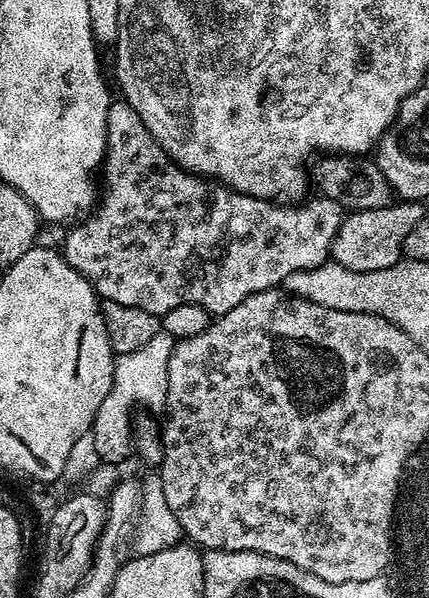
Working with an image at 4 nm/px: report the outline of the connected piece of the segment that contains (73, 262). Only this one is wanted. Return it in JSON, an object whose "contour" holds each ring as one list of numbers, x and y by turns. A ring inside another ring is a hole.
{"contour":[[114,102,111,103,106,118,106,155,103,156,100,165,100,199,89,215,79,219,71,227,75,228,67,234,66,241,60,244,60,251,65,256,68,266,72,266,72,270,82,275,102,300,120,302,120,306,136,306,140,310,148,310,148,314,159,318,165,318,169,312,176,311,182,303,195,304,196,307,203,308,206,312,214,312,210,314,219,317,232,310,232,306,240,306,240,302,244,302,244,298,252,294,285,285,286,279,294,272,303,272,327,263,330,243,336,238,336,230,340,230,344,209,335,200,317,199,307,199,305,202,287,206,282,202,261,200,243,192,232,192,217,182,211,182,207,177,195,176,193,172,186,171,167,156,166,151,156,142,156,138,152,138,148,126,140,122,140,114,136,114,136,110,132,110,130,104]]}

